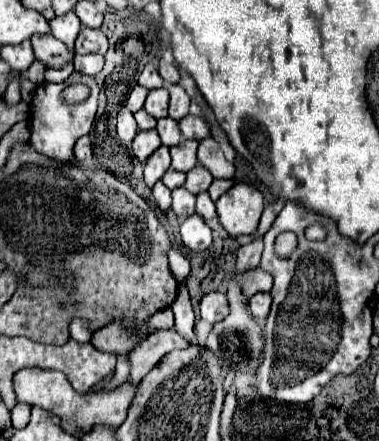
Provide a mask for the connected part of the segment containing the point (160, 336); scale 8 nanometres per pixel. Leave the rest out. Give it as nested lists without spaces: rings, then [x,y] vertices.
[[[168,329],[168,331],[154,331],[150,333],[150,337],[146,337],[140,345],[136,345],[130,351],[130,383],[140,383],[142,377],[170,351],[174,349],[186,349],[186,345],[190,345],[178,331]]]

